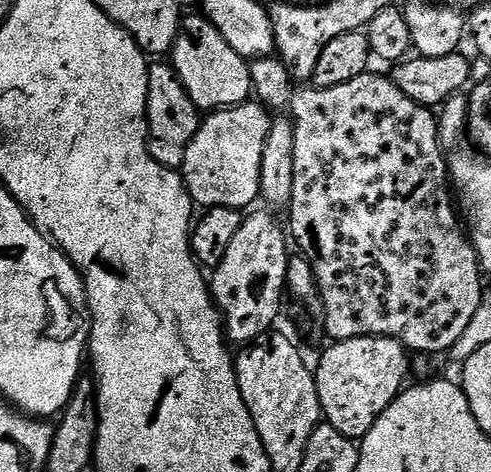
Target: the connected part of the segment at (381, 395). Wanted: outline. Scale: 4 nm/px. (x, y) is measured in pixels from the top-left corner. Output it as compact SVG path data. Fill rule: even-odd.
M355 338L354 340L342 340L341 342L328 344L328 347L324 350L324 355L320 358L320 363L315 363L314 366L316 383L318 384L318 400L320 401L320 412L323 421L329 426L338 428L338 432L342 432L342 436L353 440L363 440L366 432L370 432L374 420L378 420L378 416L382 416L382 412L386 412L388 405L399 396L401 390L405 389L406 381L404 382L404 377L407 376L408 370L410 374L410 362L408 366L408 358L410 358L409 351L405 350L403 344L393 338Z

